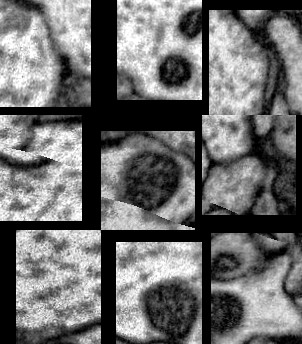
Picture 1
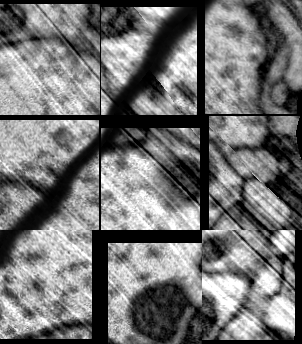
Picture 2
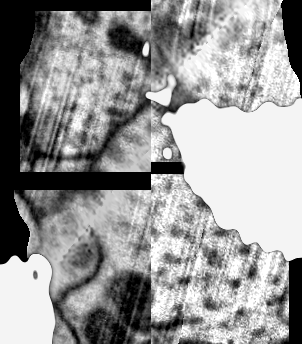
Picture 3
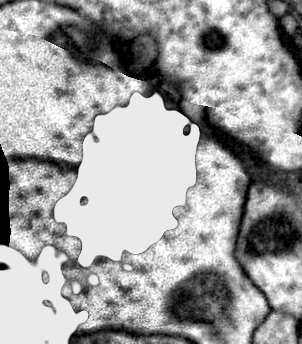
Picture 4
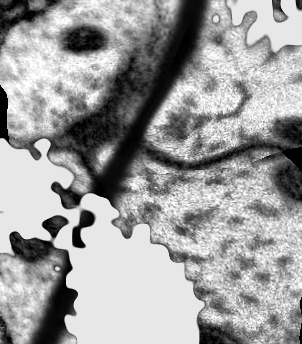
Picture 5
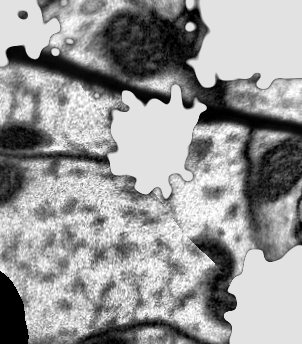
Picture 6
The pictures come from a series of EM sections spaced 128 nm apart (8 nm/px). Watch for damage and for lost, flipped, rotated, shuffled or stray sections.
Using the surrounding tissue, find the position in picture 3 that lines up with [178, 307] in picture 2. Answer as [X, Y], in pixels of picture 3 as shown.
[133, 299]

